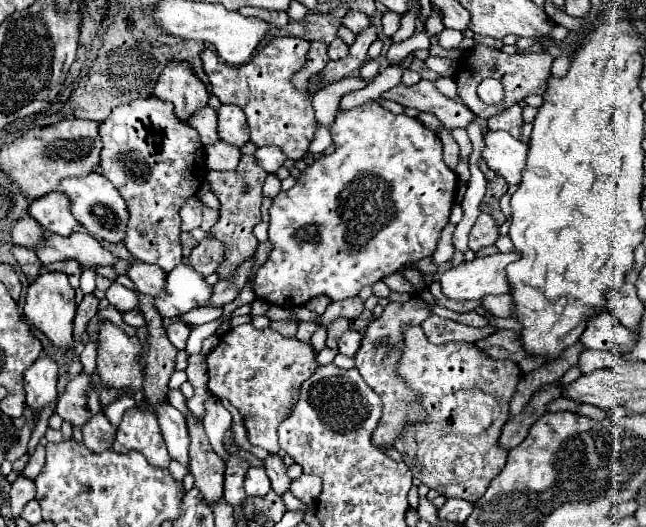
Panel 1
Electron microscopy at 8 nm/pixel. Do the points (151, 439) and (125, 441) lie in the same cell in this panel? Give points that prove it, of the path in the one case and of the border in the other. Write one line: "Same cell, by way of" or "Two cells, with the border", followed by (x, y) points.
Same cell, by way of (142, 445)

